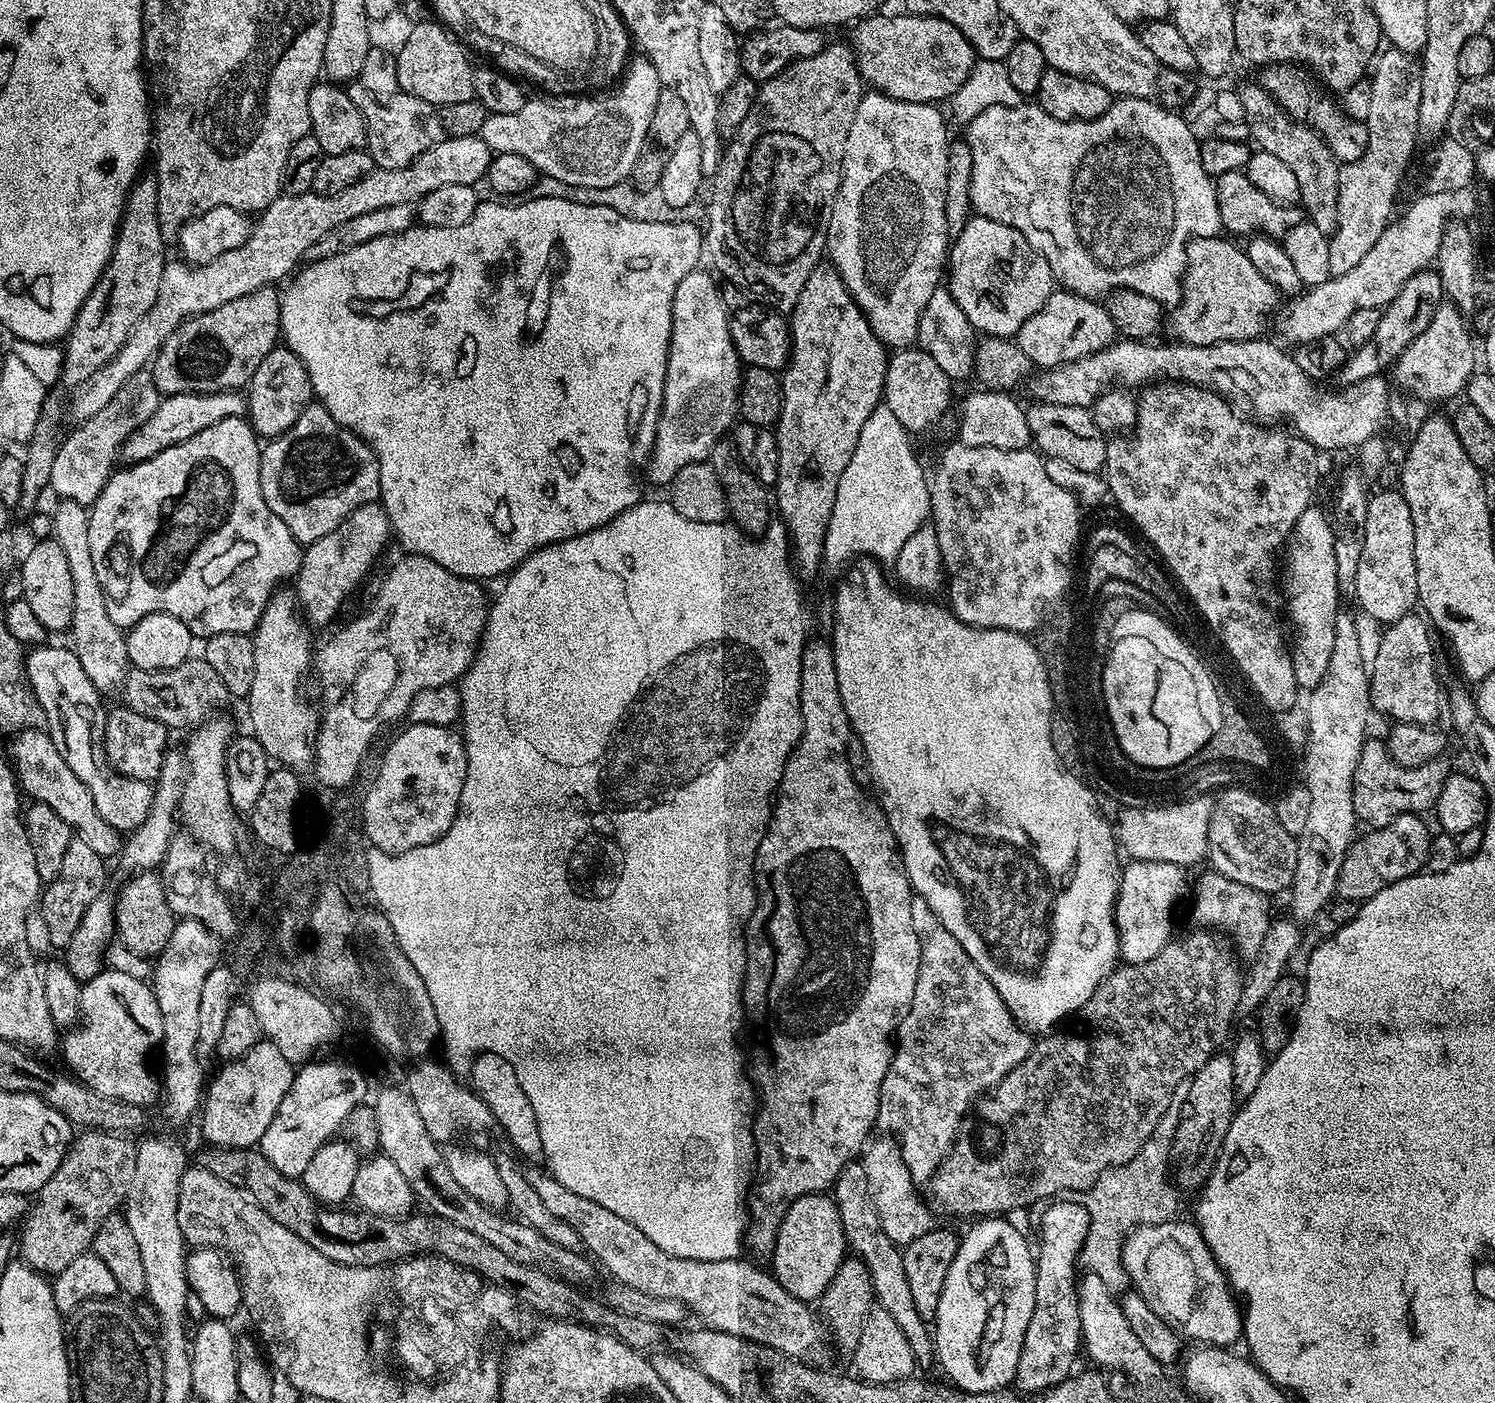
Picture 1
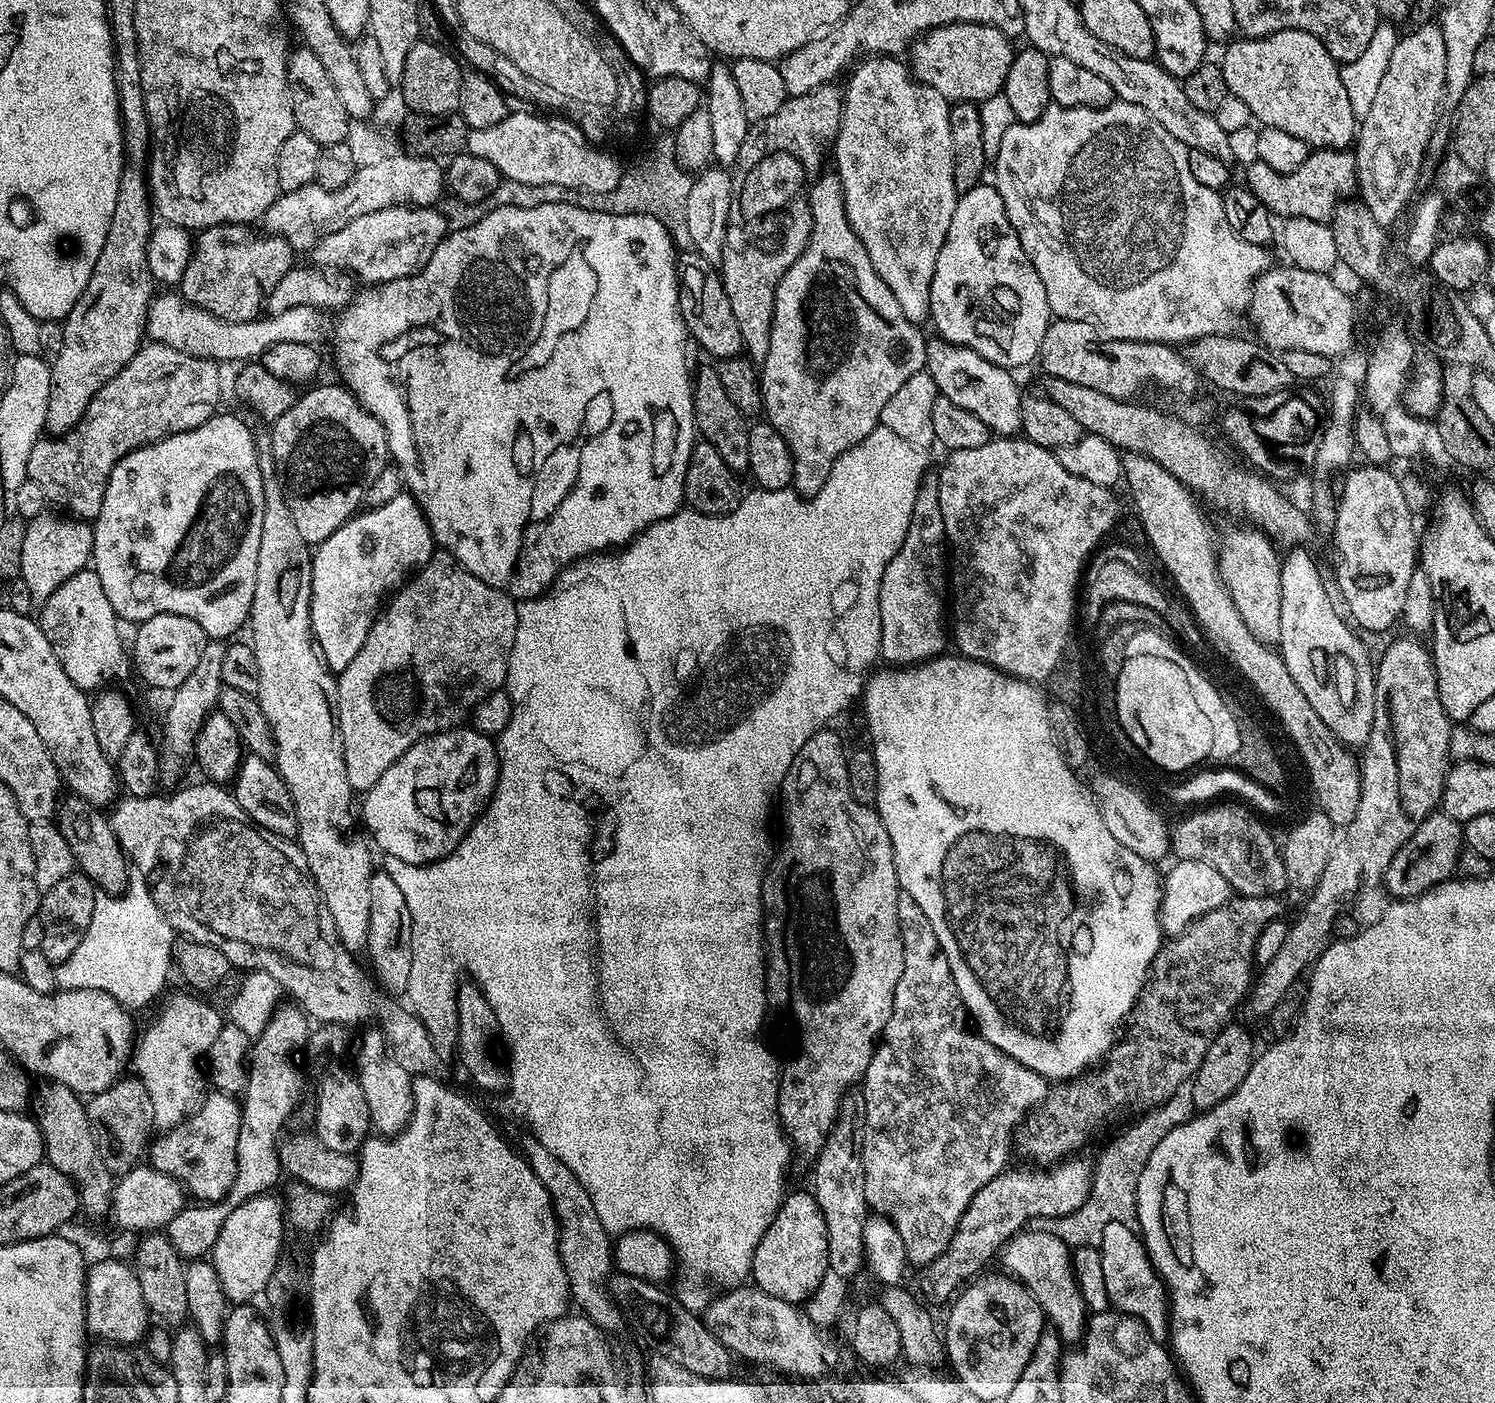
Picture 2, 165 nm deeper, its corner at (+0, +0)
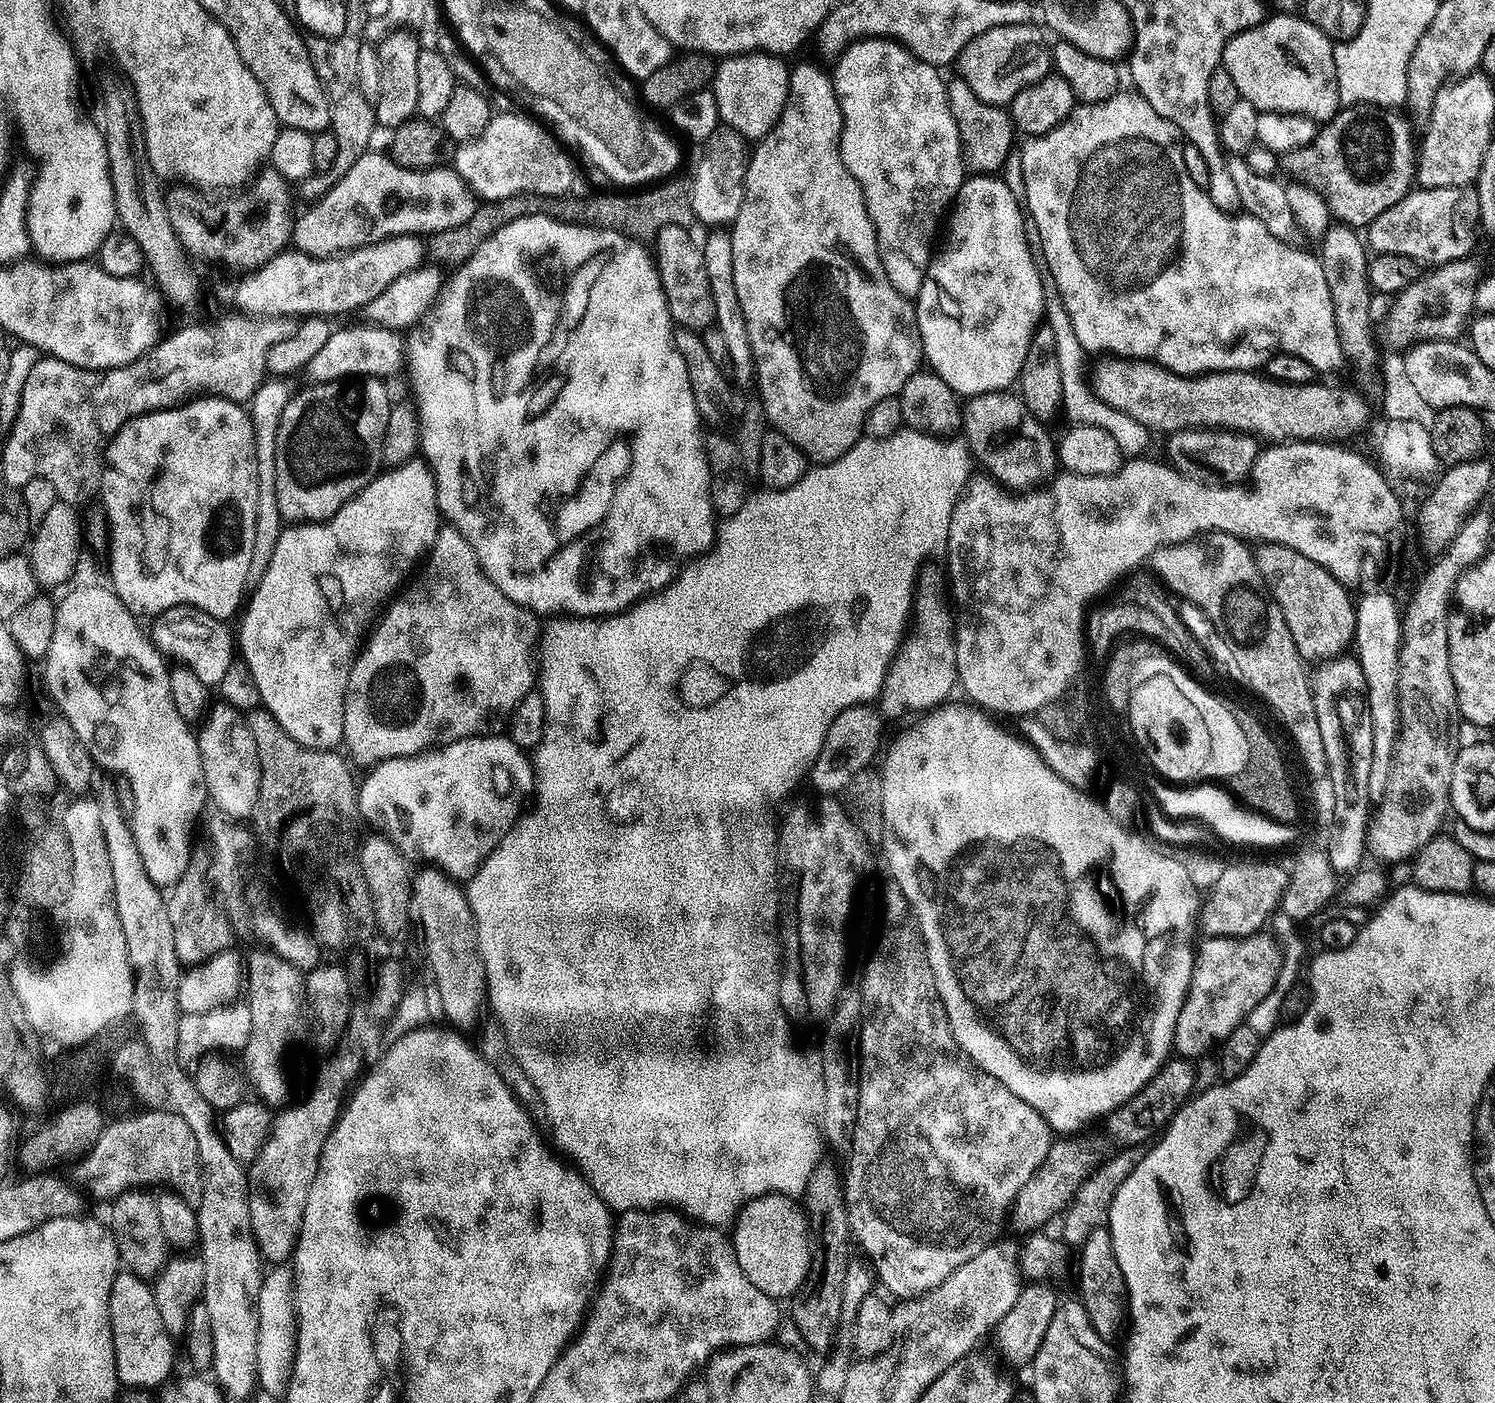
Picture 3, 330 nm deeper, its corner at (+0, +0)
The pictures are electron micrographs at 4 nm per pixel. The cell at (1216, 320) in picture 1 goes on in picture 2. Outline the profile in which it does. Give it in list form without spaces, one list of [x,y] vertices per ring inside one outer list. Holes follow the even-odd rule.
[[[1273,266],[1252,285],[1247,319],[1256,327],[1260,343],[1283,354],[1306,350],[1329,358],[1339,358],[1357,343],[1356,304],[1335,284],[1327,272],[1302,270],[1295,266]]]

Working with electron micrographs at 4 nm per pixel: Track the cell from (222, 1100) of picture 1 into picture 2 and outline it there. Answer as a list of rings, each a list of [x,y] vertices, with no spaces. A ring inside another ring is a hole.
[[[209,1091],[199,1108],[178,1126],[161,1131],[151,1141],[146,1160],[162,1174],[172,1176],[185,1193],[200,1202],[221,1201],[235,1182],[235,1152],[241,1118],[241,1101],[227,1092]]]

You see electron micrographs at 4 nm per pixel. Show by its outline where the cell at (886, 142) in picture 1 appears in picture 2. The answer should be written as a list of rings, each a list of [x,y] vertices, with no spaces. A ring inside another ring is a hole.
[[[888,54],[873,55],[857,63],[851,72],[848,85],[842,88],[844,109],[834,141],[835,171],[844,191],[846,218],[850,218],[854,234],[858,234],[862,246],[866,246],[866,254],[870,262],[874,262],[878,278],[882,278],[882,282],[890,286],[890,294],[898,298],[902,314],[920,326],[930,317],[934,266],[946,242],[958,195],[954,186],[954,154],[950,146],[950,101],[942,98],[938,90],[915,79],[903,59]]]

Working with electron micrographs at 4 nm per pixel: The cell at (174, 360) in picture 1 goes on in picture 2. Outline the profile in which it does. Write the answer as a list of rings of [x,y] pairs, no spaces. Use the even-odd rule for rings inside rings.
[[[219,224],[203,229],[195,237],[192,256],[178,285],[179,295],[187,303],[196,304],[223,320],[257,319],[266,304],[266,290],[278,286],[281,278],[294,267],[294,251],[283,236],[255,232],[254,229],[246,224]]]

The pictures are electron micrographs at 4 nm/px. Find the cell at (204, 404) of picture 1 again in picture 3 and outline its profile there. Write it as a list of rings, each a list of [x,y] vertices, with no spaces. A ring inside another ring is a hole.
[[[359,322],[349,328],[337,327],[326,338],[322,350],[310,358],[306,376],[312,384],[335,384],[349,378],[375,376],[389,378],[406,364],[406,340],[395,328],[379,328],[377,324]]]

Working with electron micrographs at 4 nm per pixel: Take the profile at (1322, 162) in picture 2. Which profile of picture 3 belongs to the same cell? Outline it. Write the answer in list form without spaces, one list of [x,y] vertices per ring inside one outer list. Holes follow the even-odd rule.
[[[1353,104],[1341,107],[1334,119],[1327,121],[1317,131],[1316,136],[1306,146],[1293,152],[1285,152],[1279,157],[1278,168],[1285,172],[1289,181],[1310,186],[1328,203],[1333,217],[1341,225],[1355,230],[1367,229],[1394,202],[1398,202],[1407,192],[1413,191],[1414,177],[1417,175],[1418,144],[1412,141],[1412,128],[1399,116],[1399,111],[1378,108],[1375,104]]]

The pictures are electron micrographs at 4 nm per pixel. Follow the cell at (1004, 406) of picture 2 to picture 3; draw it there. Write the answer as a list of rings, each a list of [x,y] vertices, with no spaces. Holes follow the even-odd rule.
[[[1008,390],[969,396],[962,404],[962,436],[969,453],[985,473],[1010,490],[1029,489],[1057,471],[1054,436],[1052,440],[1044,428],[1019,395]]]

